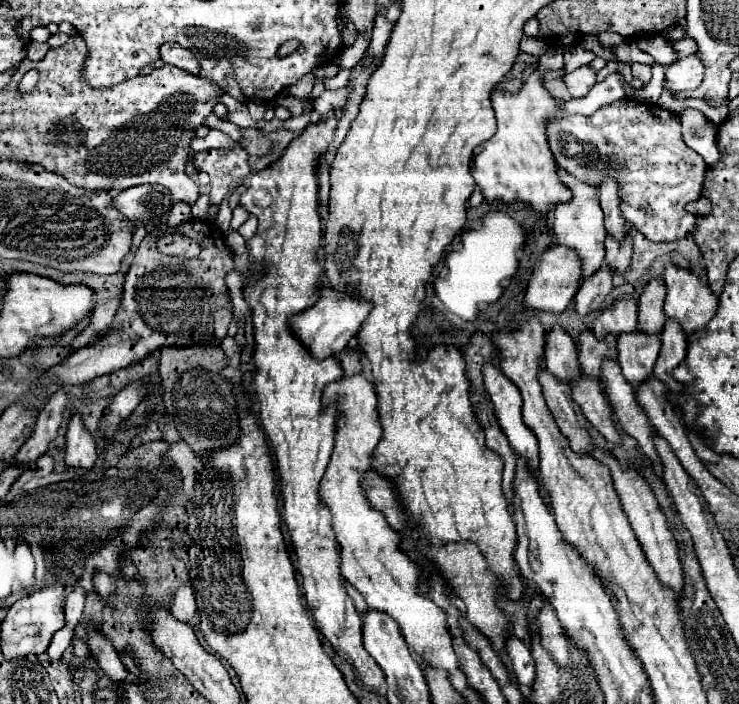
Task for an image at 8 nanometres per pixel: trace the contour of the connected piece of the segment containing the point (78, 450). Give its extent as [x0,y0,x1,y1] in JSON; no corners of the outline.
[65,415,97,467]

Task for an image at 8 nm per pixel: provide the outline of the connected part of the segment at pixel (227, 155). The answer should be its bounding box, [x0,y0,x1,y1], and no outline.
[193,149,251,217]

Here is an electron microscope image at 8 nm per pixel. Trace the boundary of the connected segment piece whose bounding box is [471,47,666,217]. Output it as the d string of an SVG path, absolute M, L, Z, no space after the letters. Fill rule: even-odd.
M559 47L549 49L545 55L541 55L541 63L537 69L529 75L525 81L523 89L515 95L511 93L501 93L493 91L493 109L497 117L497 133L485 141L473 157L473 167L471 175L475 183L479 185L483 197L493 203L493 201L503 201L503 203L515 203L521 201L533 209L533 213L545 217L551 207L571 199L571 191L559 181L557 177L557 163L553 159L553 153L549 151L549 141L545 135L545 125L553 119L561 119L561 115L567 113L583 113L591 115L597 109L621 99L621 97L633 97L635 100L646 101L646 103L657 103L662 88L662 81L665 78L666 67L659 63L650 65L652 80L635 93L625 93L621 87L621 77L617 73L609 75L603 83L591 89L591 93L581 99L581 101L559 101L555 99L545 87L543 87L543 73L549 71L559 71L563 67L563 51Z

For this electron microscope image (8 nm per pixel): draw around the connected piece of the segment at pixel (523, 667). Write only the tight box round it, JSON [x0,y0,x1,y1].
[505,635,535,687]

